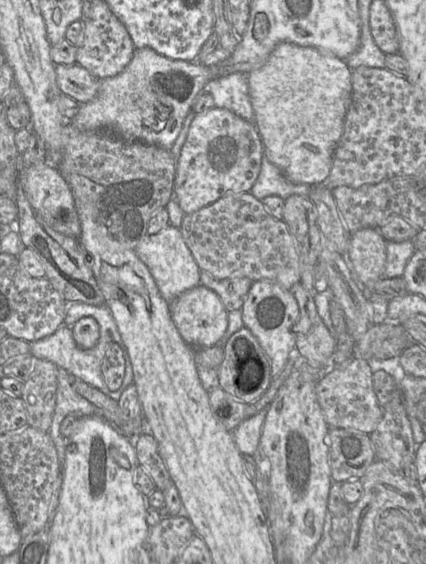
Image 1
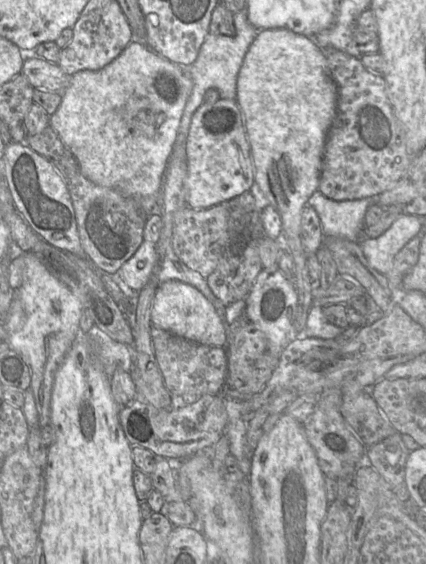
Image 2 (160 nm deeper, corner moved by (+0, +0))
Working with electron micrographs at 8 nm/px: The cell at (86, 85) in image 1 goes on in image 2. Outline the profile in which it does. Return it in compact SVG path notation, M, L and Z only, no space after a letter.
M27 54L21 73L34 88L57 93L62 93L68 87L71 77L58 64L48 62L34 54Z

